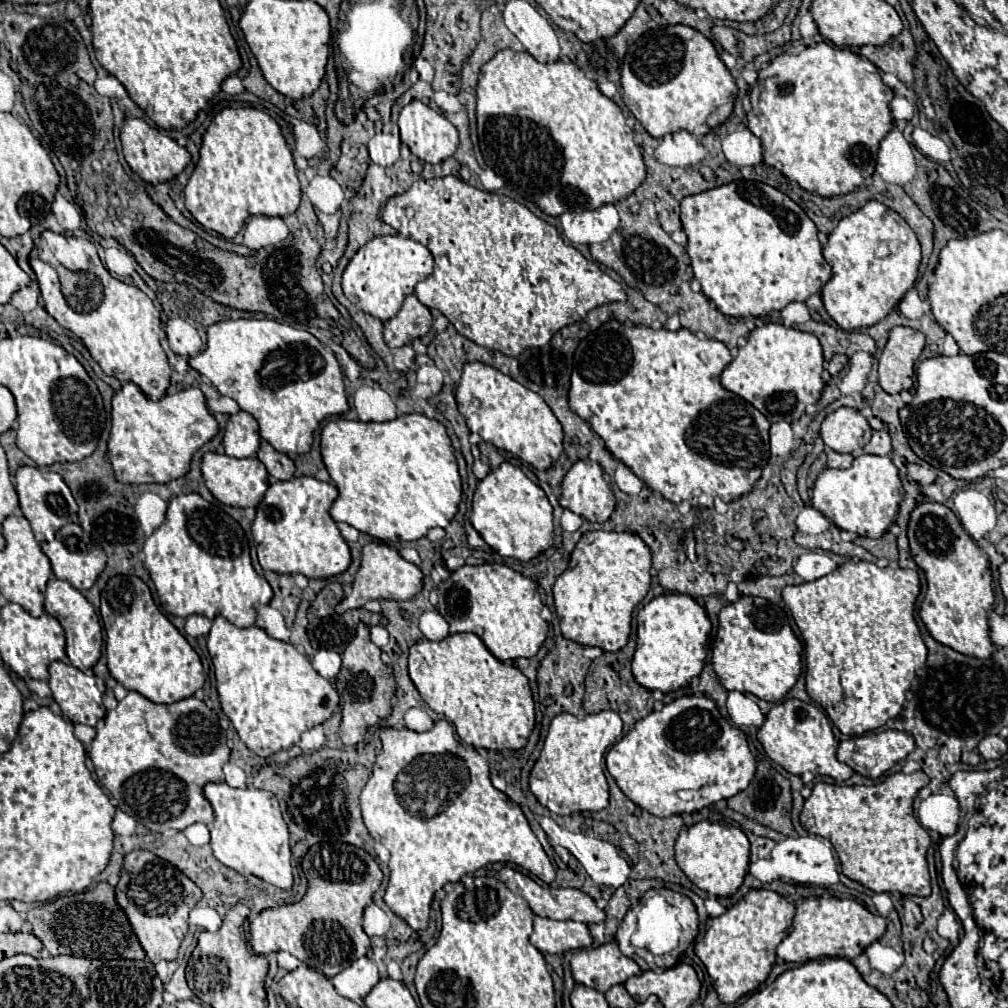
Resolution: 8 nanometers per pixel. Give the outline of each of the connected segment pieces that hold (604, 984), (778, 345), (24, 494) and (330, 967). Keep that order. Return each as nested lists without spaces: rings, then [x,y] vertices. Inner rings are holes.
[[[616,942],[576,952],[570,966],[578,984],[594,988],[602,994],[616,984],[624,984],[630,976],[638,976],[642,972],[632,958],[622,956]]]
[[[770,322],[750,332],[746,346],[742,346],[732,364],[726,366],[720,380],[726,390],[742,396],[770,422],[792,424],[806,414],[808,406],[820,400],[824,390],[822,370],[824,356],[816,336]]]
[[[22,466],[16,472],[16,492],[20,496],[20,510],[32,526],[32,532],[38,542],[54,540],[55,532],[72,522],[72,516],[78,512],[78,506],[72,498],[70,488],[56,472],[42,472],[32,466]]]
[[[334,842],[332,848],[316,844],[306,852],[302,870],[308,880],[306,896],[296,904],[262,910],[250,924],[248,942],[256,954],[284,950],[306,966],[334,978],[352,962],[366,956],[370,948],[370,938],[362,930],[362,910],[380,888],[382,870],[366,850],[344,842]]]

